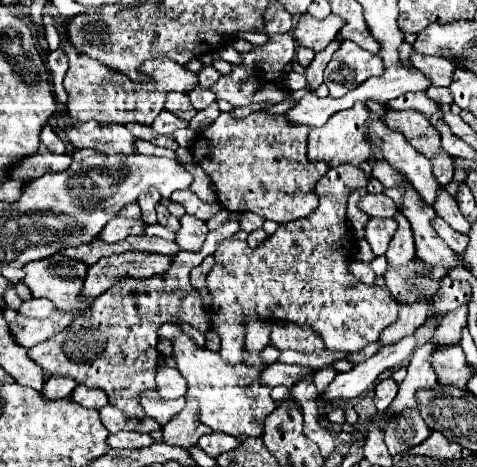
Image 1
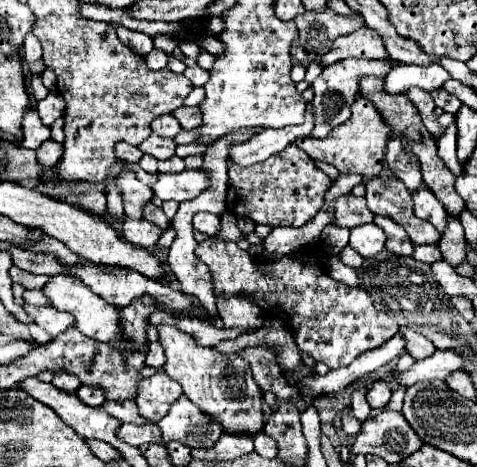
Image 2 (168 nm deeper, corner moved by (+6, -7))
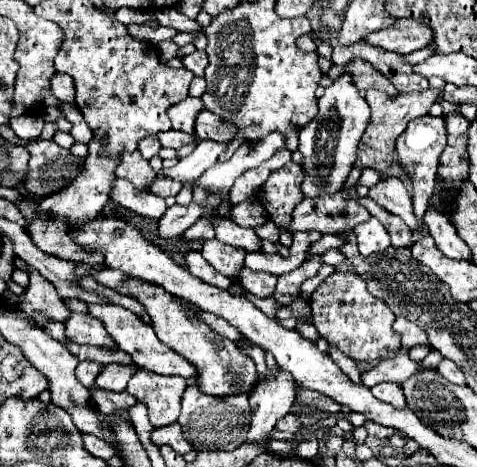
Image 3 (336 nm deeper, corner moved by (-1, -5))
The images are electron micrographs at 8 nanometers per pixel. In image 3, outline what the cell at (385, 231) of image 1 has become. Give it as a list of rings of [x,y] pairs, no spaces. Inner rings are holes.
[[[374,217],[366,223],[356,225],[354,235],[358,239],[358,249],[362,255],[370,255],[376,251],[384,251],[386,247],[390,247],[388,241],[388,231],[384,229],[384,225],[380,221],[376,221]]]

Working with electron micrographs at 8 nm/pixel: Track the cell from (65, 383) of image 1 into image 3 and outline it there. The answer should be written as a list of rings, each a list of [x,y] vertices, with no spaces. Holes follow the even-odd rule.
[[[80,361],[78,367],[76,367],[76,377],[78,381],[84,385],[84,387],[92,387],[94,385],[94,379],[98,377],[100,373],[100,363],[94,363],[94,361]]]

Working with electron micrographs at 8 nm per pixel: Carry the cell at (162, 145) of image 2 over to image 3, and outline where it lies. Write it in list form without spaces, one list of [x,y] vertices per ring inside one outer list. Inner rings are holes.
[[[174,129],[164,131],[164,133],[158,133],[156,137],[158,137],[158,141],[160,141],[162,147],[172,147],[172,149],[180,149],[182,145],[186,145],[186,143],[192,141],[190,135],[180,133],[180,131],[174,131]]]

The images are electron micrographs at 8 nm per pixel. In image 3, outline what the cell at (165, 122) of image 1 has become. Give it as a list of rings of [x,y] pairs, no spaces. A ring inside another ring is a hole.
[[[186,97],[184,101],[180,101],[178,105],[174,105],[172,109],[168,109],[168,117],[172,121],[172,129],[182,131],[182,133],[194,133],[194,119],[196,115],[204,109],[202,99],[194,99],[194,97]]]

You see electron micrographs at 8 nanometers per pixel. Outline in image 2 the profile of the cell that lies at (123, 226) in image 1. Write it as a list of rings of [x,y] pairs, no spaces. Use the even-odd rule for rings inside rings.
[[[125,219],[121,225],[121,235],[125,241],[137,245],[137,247],[153,247],[165,229],[157,227],[155,223],[147,219]]]

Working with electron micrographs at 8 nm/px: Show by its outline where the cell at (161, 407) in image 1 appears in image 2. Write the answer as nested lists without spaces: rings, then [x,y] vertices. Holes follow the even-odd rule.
[[[105,401],[103,409],[113,415],[115,419],[123,421],[123,423],[135,423],[135,425],[143,425],[147,423],[145,419],[141,419],[139,411],[137,411],[137,403],[135,401]]]

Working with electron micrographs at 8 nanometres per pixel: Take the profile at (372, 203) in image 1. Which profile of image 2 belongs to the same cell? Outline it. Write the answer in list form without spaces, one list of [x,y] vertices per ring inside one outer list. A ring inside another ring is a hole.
[[[351,193],[337,197],[335,211],[333,211],[333,225],[353,229],[371,221],[373,221],[373,213],[369,211],[365,199],[359,199]]]

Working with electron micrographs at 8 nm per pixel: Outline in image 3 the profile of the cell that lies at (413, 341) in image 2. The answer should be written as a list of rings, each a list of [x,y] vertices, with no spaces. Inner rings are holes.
[[[398,317],[394,321],[394,331],[400,333],[404,351],[408,351],[414,345],[428,345],[428,335],[424,333],[424,329],[420,329],[416,323],[412,323],[412,321],[404,319],[404,317]]]

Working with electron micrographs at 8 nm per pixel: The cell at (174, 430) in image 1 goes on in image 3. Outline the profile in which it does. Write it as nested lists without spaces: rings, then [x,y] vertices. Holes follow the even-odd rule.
[[[190,381],[190,385],[184,391],[182,397],[182,413],[178,417],[178,423],[182,427],[184,439],[196,449],[196,451],[228,451],[244,443],[246,431],[248,431],[248,417],[250,417],[250,405],[248,395],[228,395],[228,397],[210,397],[198,391],[198,385]]]

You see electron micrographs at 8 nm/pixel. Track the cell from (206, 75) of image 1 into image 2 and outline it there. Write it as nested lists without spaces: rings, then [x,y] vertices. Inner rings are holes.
[[[193,65],[193,67],[187,67],[185,73],[183,73],[195,87],[203,87],[207,81],[209,81],[209,71],[201,69],[199,65]]]

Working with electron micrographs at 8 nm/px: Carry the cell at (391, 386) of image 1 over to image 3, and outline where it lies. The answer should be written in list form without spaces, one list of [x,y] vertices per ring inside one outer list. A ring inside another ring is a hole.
[[[380,383],[380,385],[374,385],[372,387],[372,395],[376,395],[380,401],[390,403],[394,407],[406,407],[402,387],[396,385],[396,383]]]

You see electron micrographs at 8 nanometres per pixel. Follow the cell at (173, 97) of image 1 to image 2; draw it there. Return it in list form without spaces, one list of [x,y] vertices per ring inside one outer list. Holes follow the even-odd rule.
[[[179,107],[177,111],[173,111],[173,115],[177,117],[177,121],[181,123],[181,127],[185,131],[191,131],[191,129],[201,125],[201,111],[199,111],[199,107]]]

